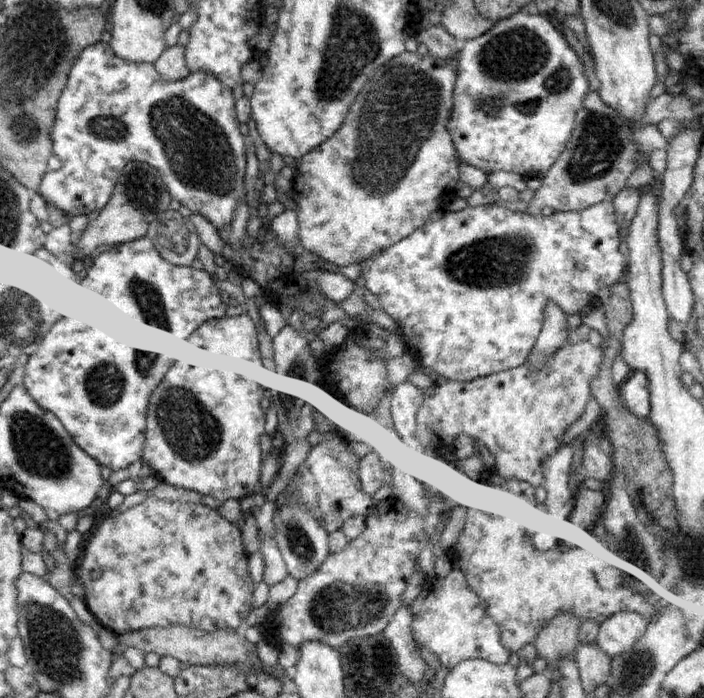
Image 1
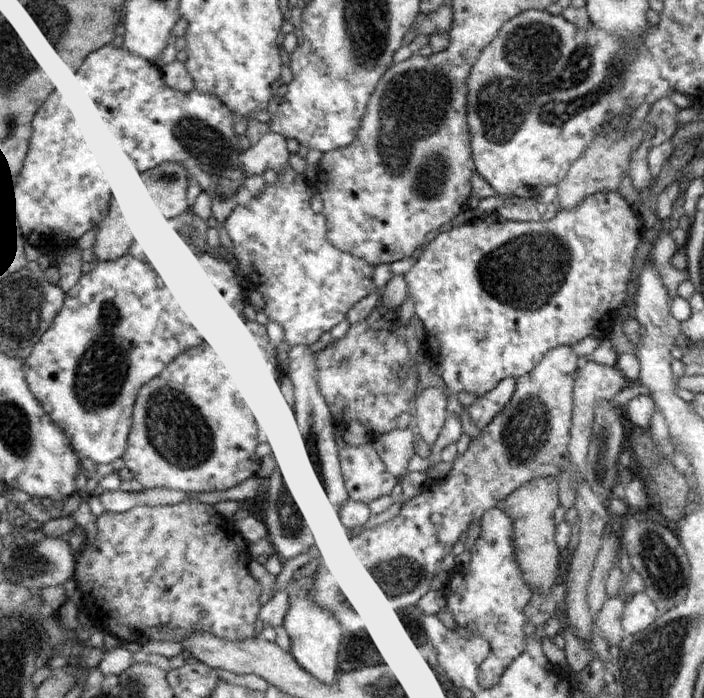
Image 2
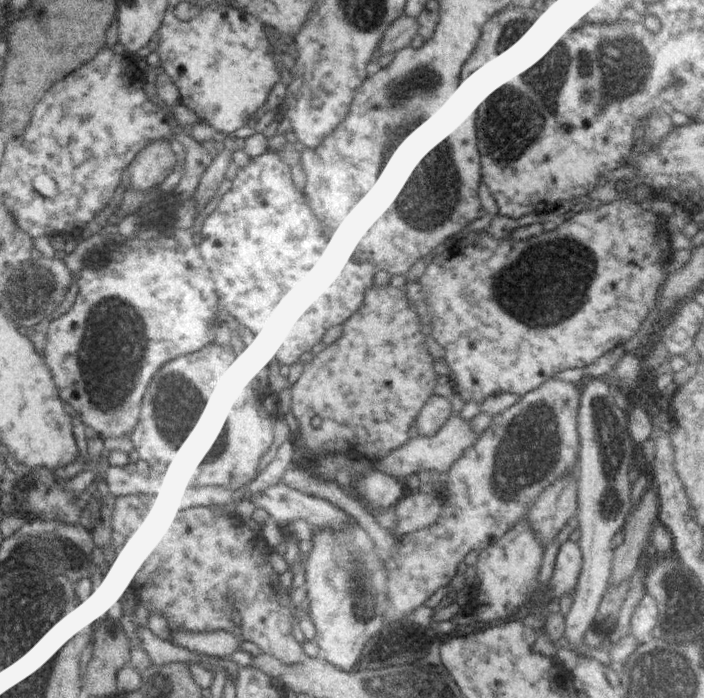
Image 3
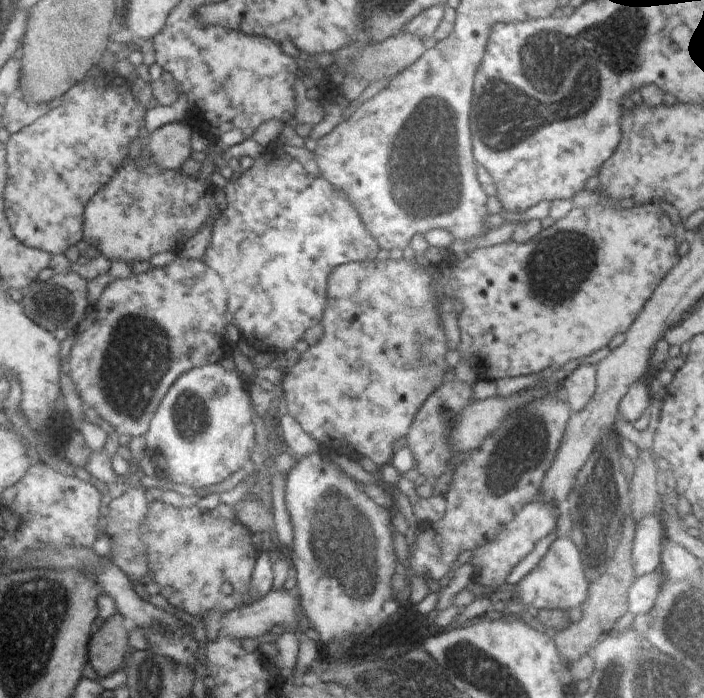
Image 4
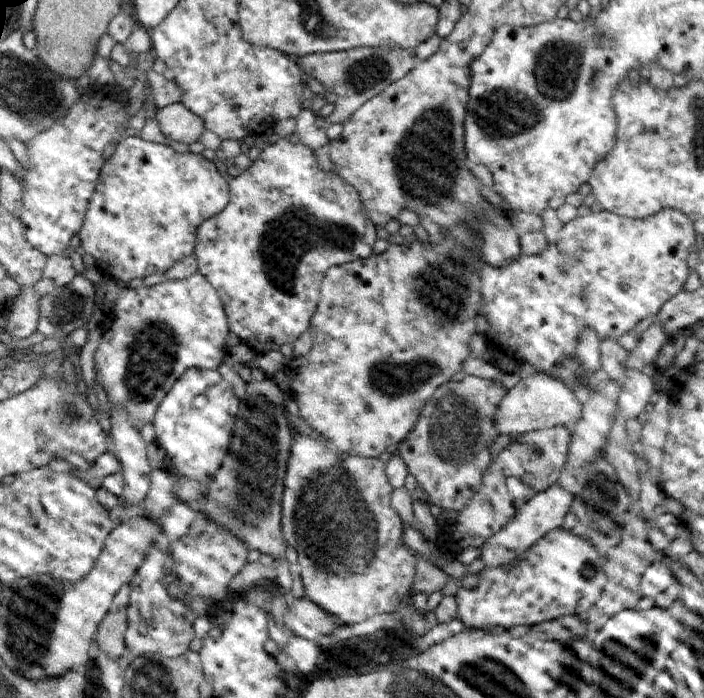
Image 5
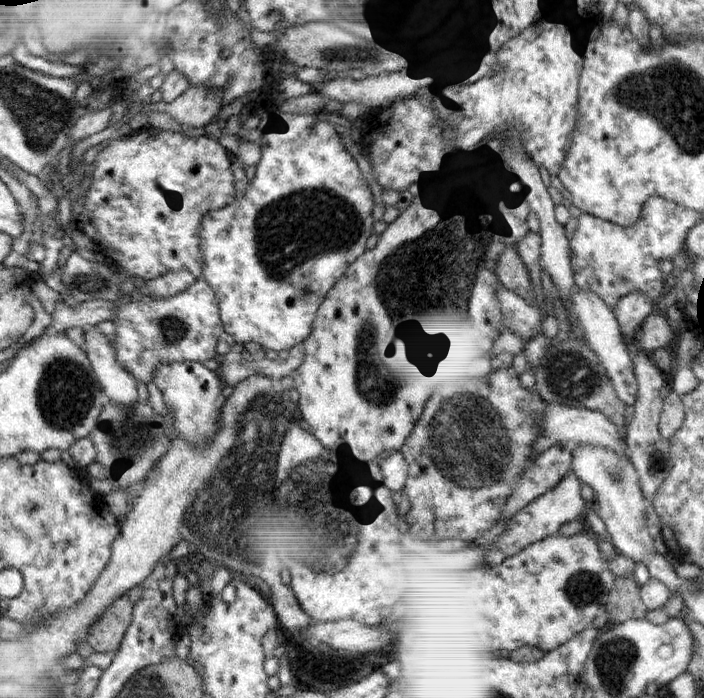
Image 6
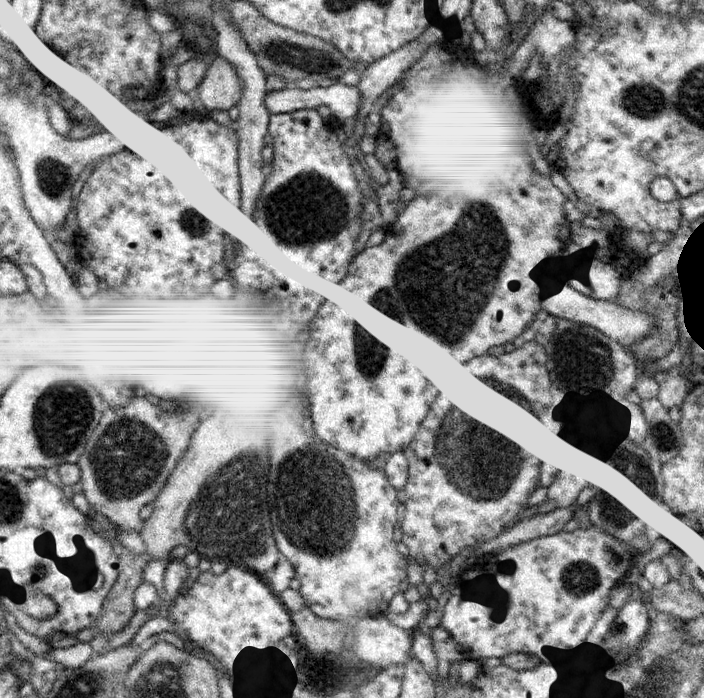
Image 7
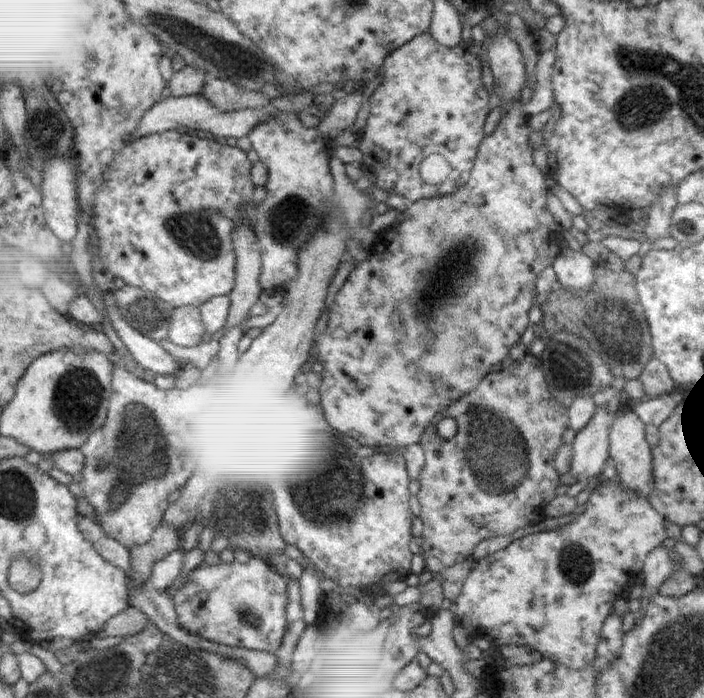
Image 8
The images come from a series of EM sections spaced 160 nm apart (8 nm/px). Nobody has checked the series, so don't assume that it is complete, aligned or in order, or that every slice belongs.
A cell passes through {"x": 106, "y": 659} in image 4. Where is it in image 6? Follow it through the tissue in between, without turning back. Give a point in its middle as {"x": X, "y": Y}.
{"x": 107, "y": 634}

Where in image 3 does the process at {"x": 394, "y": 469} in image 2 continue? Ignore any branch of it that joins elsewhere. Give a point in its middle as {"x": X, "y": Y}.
{"x": 456, "y": 437}

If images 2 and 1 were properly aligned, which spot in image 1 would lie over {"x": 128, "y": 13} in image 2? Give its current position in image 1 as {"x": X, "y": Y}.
{"x": 125, "y": 5}

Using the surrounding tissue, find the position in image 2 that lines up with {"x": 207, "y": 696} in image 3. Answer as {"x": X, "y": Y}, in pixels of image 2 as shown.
{"x": 180, "y": 697}

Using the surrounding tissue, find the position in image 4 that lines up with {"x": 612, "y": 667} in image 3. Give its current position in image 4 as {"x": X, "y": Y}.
{"x": 602, "y": 659}

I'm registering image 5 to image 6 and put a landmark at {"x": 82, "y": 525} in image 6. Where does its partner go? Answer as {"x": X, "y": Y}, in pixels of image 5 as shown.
{"x": 84, "y": 527}

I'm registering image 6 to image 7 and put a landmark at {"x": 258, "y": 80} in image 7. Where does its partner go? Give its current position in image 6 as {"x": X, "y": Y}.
{"x": 250, "y": 77}

